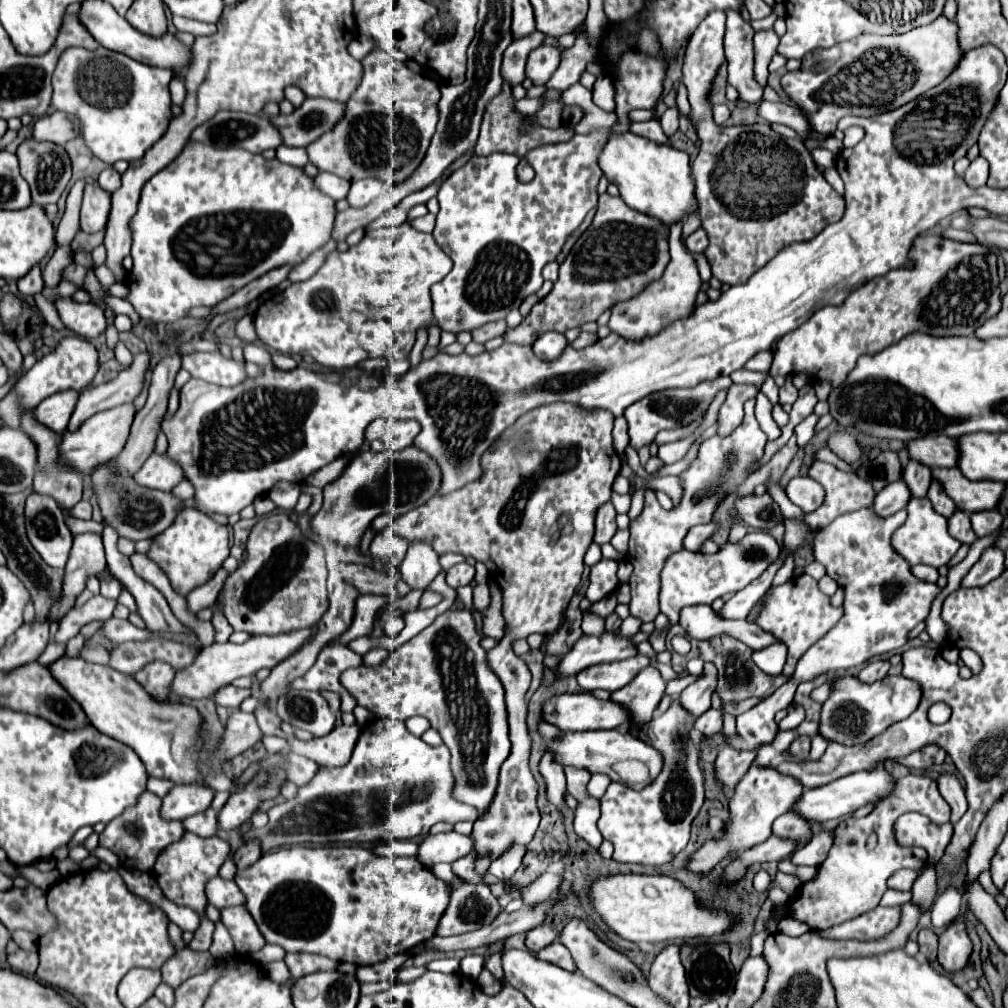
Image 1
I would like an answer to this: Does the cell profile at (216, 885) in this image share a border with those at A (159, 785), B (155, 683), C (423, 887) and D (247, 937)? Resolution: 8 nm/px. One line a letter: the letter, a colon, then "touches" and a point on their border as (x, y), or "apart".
A: apart
B: apart
C: touches (240, 890)
D: touches (233, 906)

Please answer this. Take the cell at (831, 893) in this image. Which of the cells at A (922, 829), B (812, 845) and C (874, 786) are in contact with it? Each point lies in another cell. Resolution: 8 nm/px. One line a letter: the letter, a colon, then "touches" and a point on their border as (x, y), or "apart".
A: touches (916, 846)
B: touches (829, 849)
C: touches (889, 794)

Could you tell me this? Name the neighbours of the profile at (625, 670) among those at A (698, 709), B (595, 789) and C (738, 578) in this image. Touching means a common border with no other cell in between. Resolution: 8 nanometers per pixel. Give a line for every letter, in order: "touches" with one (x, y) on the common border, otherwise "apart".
A: apart
B: apart
C: apart

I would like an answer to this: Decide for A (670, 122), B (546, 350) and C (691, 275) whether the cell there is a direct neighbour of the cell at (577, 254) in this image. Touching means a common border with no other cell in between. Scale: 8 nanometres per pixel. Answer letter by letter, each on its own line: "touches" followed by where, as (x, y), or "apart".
A: apart
B: touches (547, 331)
C: touches (653, 280)

